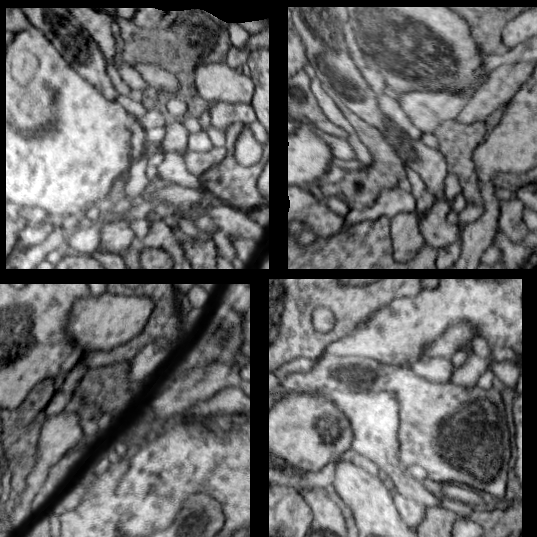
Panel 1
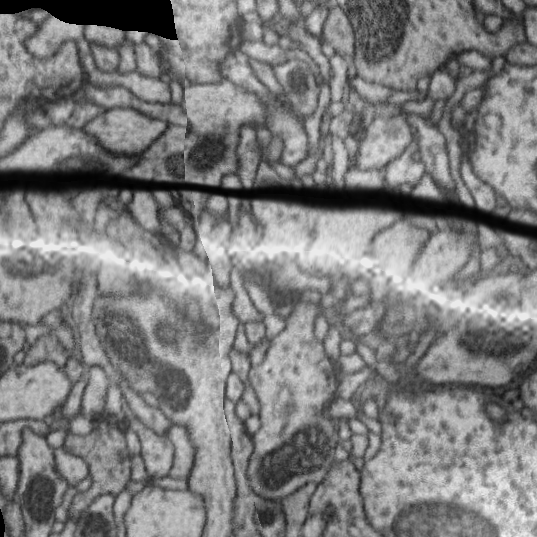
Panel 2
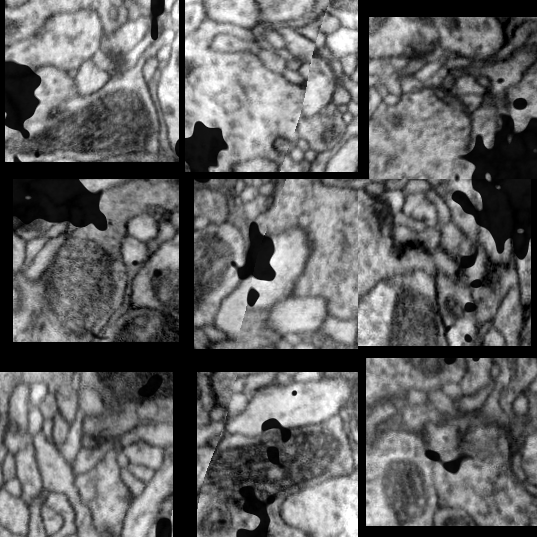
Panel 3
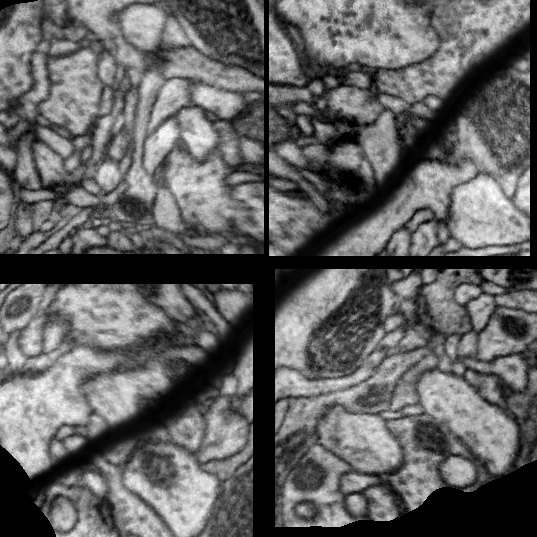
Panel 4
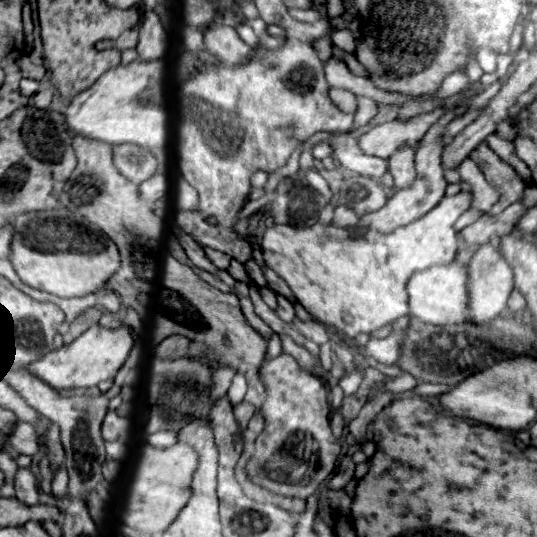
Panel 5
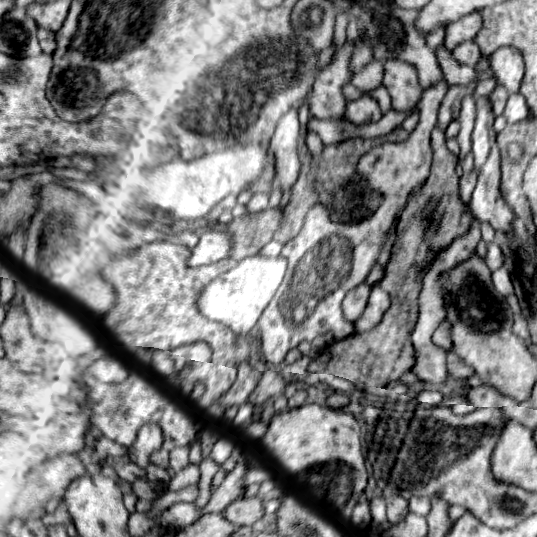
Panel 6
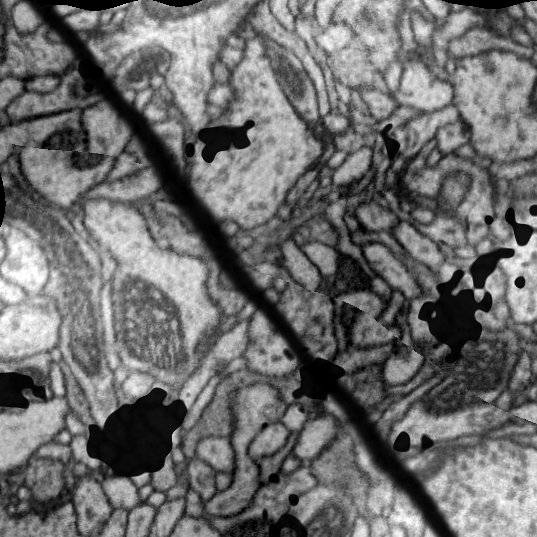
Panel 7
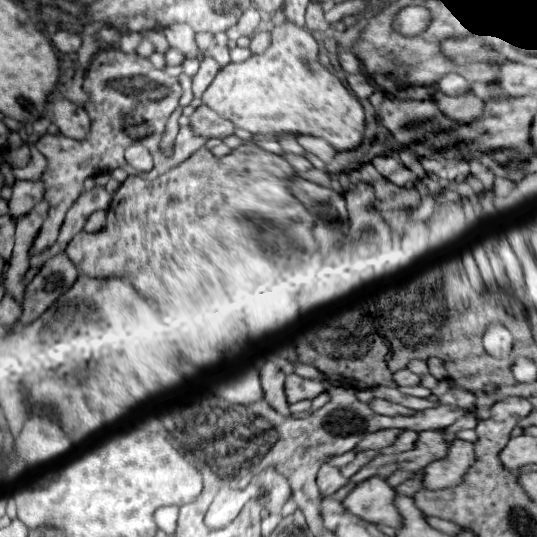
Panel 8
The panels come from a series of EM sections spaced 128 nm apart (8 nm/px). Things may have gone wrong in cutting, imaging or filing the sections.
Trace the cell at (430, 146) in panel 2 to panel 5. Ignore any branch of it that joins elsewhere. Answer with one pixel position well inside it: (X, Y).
(499, 174)

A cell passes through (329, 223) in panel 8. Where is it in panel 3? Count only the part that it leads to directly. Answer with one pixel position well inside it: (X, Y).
(253, 209)

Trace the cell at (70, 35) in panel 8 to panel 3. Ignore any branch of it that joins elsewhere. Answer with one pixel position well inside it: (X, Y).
(466, 85)

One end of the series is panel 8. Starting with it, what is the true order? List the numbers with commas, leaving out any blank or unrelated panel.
8, 3, 6, 1, 7, 4, 2, 5

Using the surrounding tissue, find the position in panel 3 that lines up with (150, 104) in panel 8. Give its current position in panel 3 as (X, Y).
(388, 133)

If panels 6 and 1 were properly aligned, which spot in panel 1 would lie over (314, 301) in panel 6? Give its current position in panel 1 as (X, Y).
(0, 310)

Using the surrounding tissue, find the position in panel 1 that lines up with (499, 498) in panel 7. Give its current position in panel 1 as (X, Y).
(230, 464)

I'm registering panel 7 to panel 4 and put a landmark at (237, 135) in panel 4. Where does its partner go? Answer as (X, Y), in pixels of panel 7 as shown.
(388, 353)

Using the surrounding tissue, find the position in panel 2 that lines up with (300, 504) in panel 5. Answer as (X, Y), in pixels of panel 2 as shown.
(319, 492)

